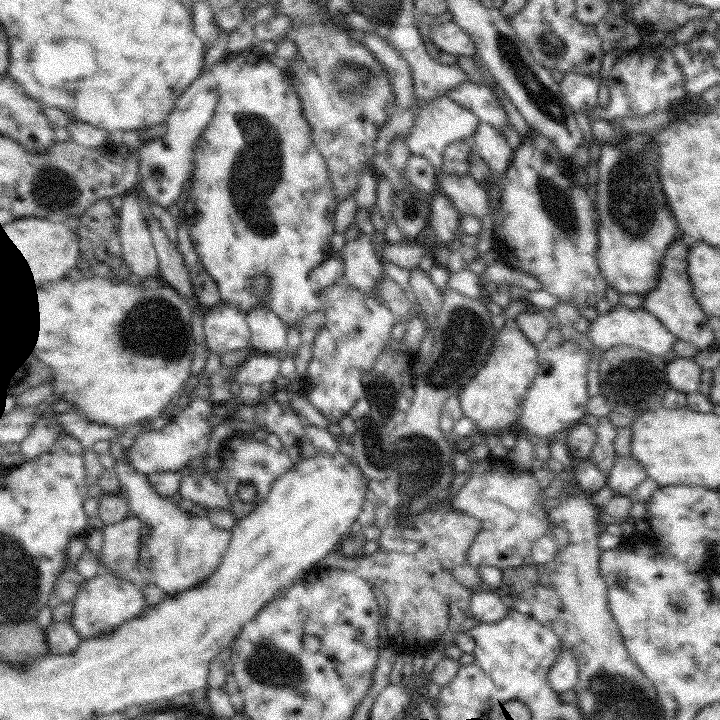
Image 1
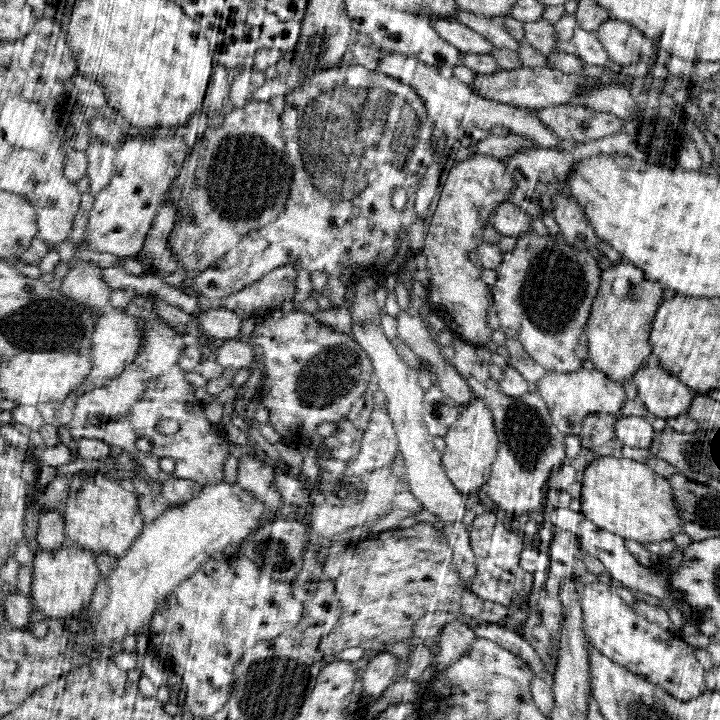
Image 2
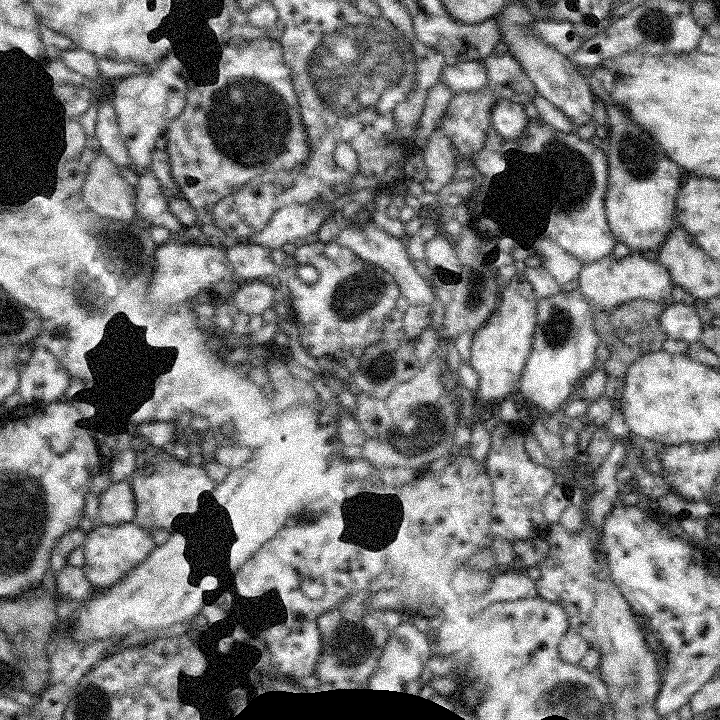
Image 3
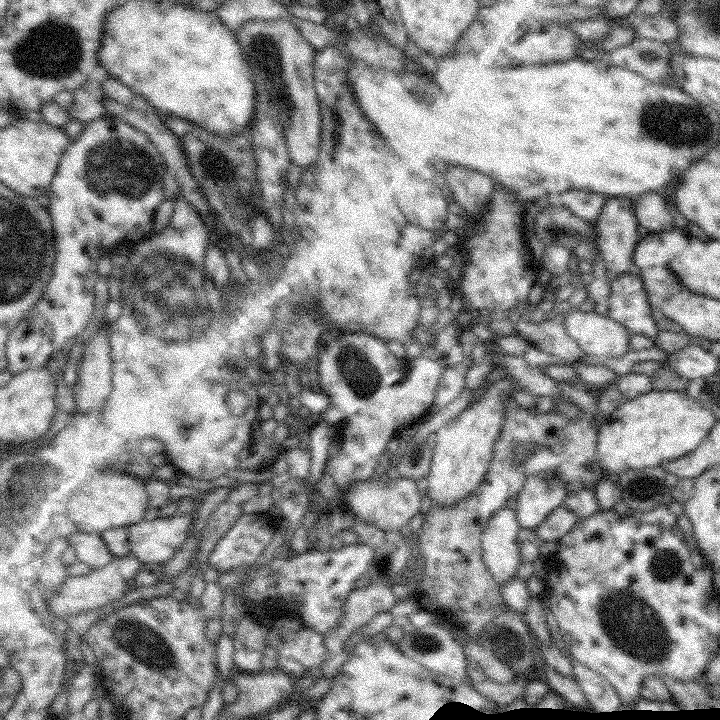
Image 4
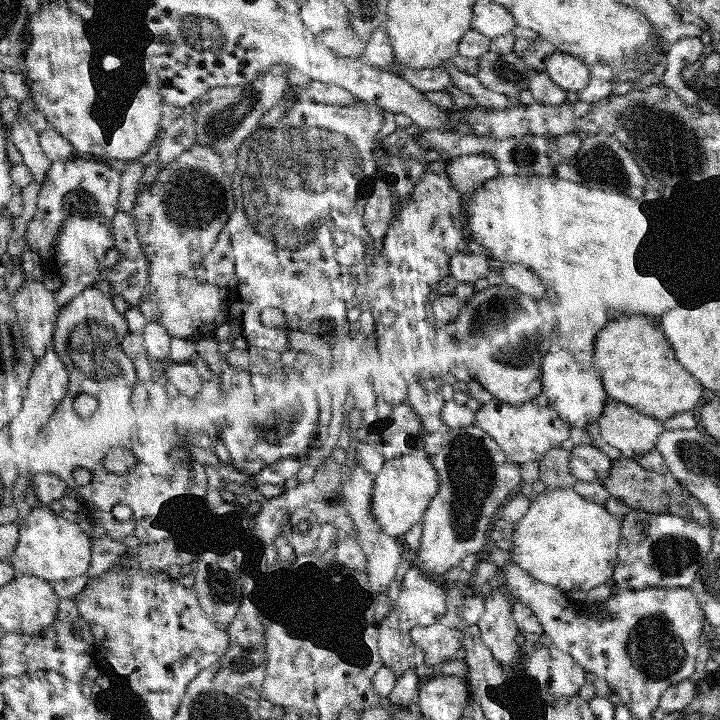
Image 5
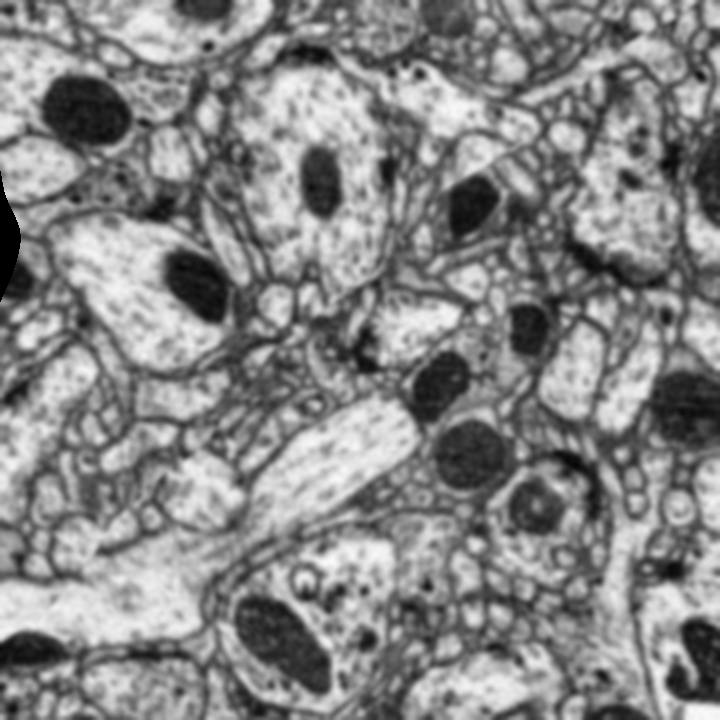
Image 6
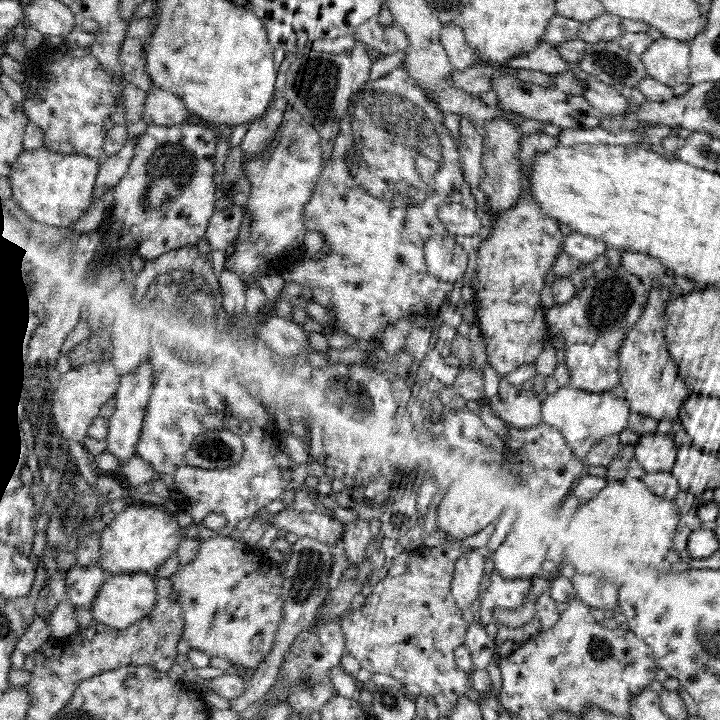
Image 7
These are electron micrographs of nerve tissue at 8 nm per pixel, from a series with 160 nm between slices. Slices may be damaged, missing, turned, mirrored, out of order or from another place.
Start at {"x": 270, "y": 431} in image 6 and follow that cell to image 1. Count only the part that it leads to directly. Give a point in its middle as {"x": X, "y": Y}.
{"x": 259, "y": 464}

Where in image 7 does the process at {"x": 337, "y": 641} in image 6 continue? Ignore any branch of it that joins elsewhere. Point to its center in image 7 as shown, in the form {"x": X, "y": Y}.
{"x": 234, "y": 596}

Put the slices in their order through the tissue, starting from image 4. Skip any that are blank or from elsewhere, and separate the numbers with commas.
4, 7, 5, 2, 3, 1, 6

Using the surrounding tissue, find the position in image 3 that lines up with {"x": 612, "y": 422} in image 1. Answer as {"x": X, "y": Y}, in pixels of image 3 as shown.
{"x": 618, "y": 374}

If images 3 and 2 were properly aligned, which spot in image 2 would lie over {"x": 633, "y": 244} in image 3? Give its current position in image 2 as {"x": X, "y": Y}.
{"x": 608, "y": 354}

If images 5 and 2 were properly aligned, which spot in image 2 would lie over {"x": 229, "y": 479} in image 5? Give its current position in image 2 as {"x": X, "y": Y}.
{"x": 269, "y": 451}

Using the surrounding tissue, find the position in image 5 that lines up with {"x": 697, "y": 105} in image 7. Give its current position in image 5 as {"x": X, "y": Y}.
{"x": 596, "y": 117}

